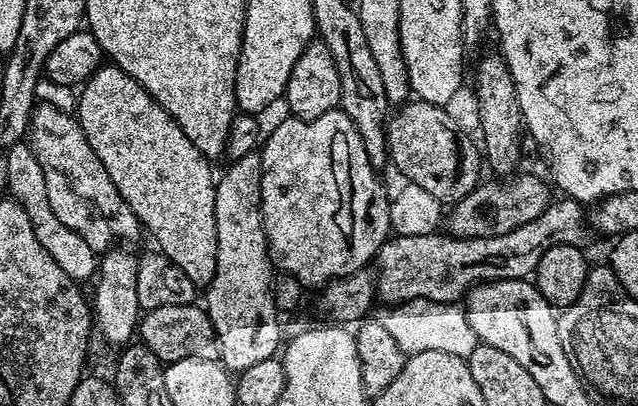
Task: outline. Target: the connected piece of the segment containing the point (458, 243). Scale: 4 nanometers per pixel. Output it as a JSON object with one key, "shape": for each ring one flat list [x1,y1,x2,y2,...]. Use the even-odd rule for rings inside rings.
{"shape":[[551,200,550,206,532,223,524,223,504,235,495,237,451,237,442,231,410,231,405,235,391,236,378,248,376,258,376,266,378,265,378,269,376,268,377,300,390,307,403,305,405,301,454,303,465,298,475,285,482,282,529,278,537,270,540,259,544,259,544,251,548,251,548,247,557,245,586,247,590,237,592,238,592,226,583,202,561,200]]}

